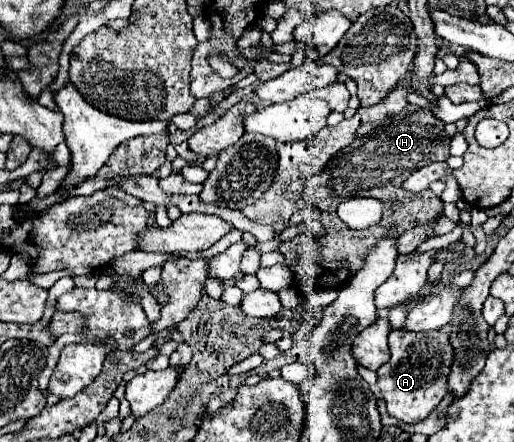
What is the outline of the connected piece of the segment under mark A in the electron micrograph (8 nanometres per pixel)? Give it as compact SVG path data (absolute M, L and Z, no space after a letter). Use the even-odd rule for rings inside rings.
M396 328L390 332L388 344L392 356L386 366L378 368L378 390L386 400L390 416L404 424L418 424L430 416L448 390L448 374L454 360L450 334L444 330L410 332Z

